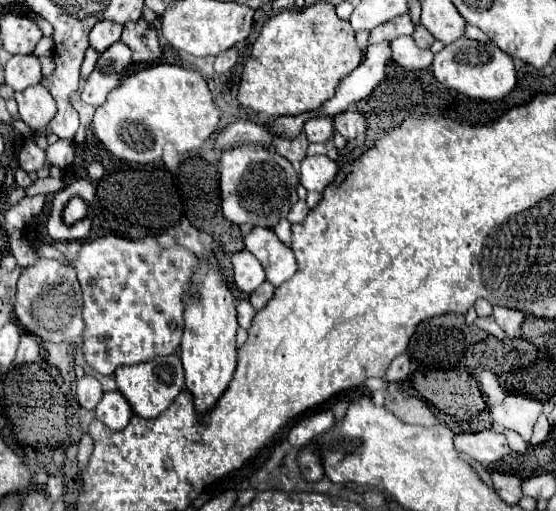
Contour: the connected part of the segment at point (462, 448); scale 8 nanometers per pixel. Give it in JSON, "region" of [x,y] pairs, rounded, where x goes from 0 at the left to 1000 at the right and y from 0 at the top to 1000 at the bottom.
{"region":[[[869,841],[854,849],[822,849],[818,853],[818,877],[822,885],[865,904],[883,908],[905,896],[915,885],[915,869],[908,861],[908,849]]]}

